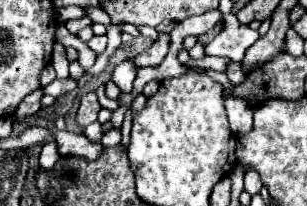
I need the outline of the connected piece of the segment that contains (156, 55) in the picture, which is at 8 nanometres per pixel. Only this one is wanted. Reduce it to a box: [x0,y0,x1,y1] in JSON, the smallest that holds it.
[132,33,169,68]

